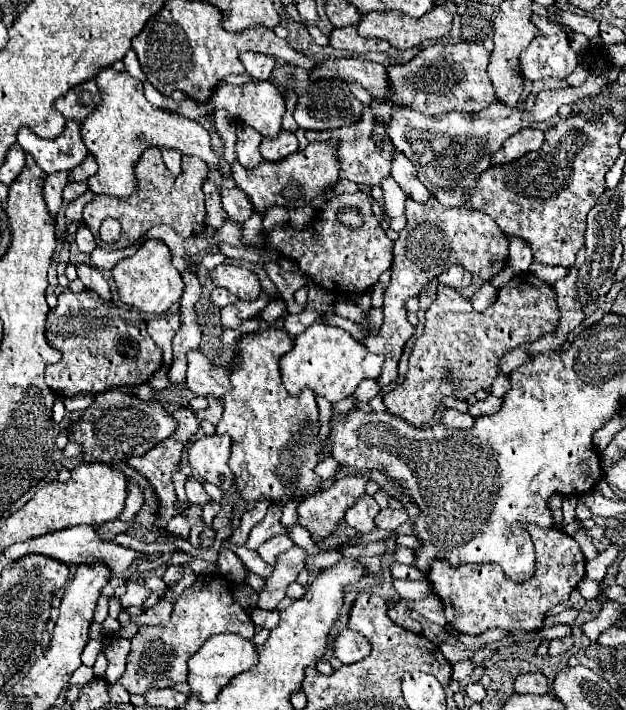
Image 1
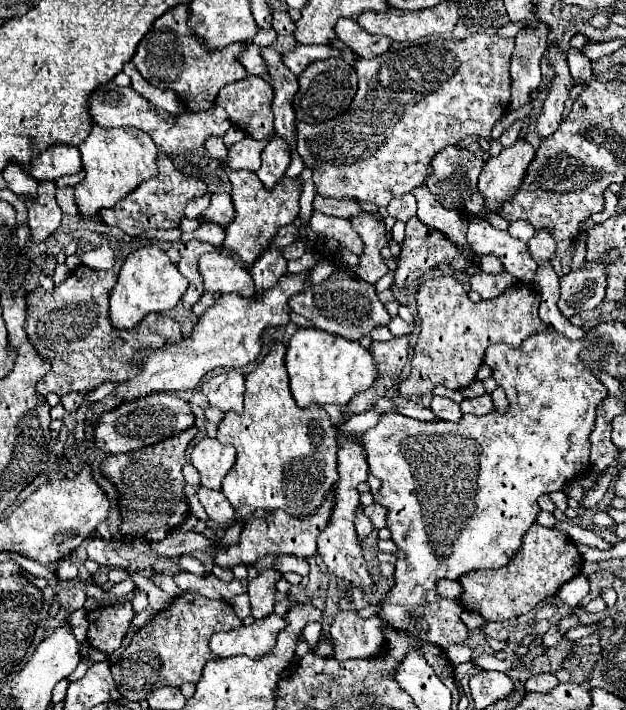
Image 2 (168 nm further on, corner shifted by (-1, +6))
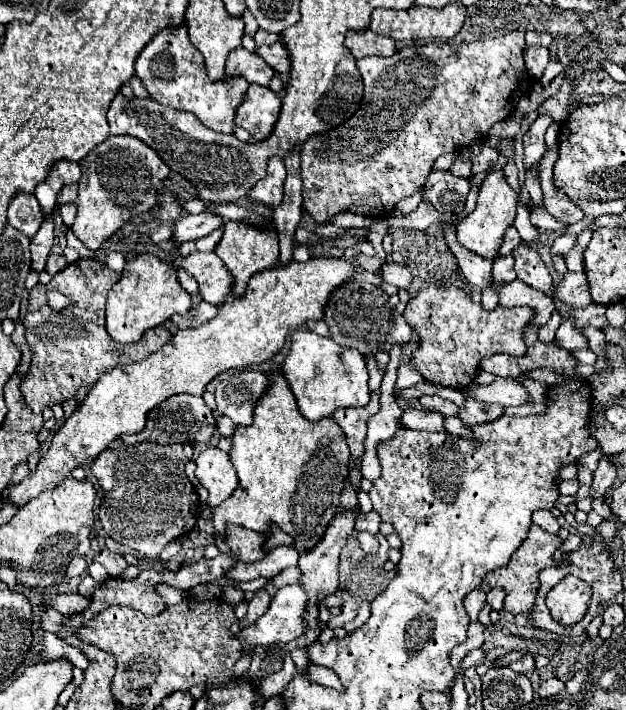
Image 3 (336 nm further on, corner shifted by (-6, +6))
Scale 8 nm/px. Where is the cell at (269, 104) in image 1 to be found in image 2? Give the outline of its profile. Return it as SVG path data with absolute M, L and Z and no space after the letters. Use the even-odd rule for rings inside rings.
M249 75L219 91L217 103L227 111L229 121L253 139L271 139L273 133L273 89L261 77Z

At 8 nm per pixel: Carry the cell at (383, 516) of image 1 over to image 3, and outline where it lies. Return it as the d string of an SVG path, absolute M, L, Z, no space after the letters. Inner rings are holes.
M370 511L370 513L360 513L354 527L356 527L356 531L370 531L372 535L376 535L380 523L382 523L380 515L376 511Z

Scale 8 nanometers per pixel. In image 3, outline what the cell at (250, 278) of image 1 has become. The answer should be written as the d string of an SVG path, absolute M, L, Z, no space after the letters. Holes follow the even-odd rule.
M174 251L174 265L184 267L196 281L200 289L200 297L212 305L222 305L232 297L234 277L226 271L222 259L216 253L194 253L186 259Z

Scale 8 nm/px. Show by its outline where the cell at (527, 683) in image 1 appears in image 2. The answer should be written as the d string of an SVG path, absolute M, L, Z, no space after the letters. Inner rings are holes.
M541 673L541 675L535 675L531 679L527 679L525 683L525 689L527 691L537 691L537 693L549 693L553 687L557 687L559 681L555 675L551 673Z

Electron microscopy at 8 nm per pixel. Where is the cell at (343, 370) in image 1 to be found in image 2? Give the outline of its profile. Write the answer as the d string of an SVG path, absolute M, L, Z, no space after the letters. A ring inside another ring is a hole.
M299 327L295 331L295 335L287 343L285 367L289 373L293 399L301 409L309 407L311 403L319 407L327 403L347 405L353 395L369 389L369 385L377 377L377 367L373 365L373 357L367 349L363 349L357 341L347 341L315 327Z

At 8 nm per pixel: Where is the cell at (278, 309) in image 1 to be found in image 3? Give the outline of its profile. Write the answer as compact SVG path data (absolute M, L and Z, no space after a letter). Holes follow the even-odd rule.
M310 259L306 263L298 263L292 261L290 265L276 265L268 271L256 273L252 277L252 281L246 287L244 297L236 297L226 301L224 305L218 307L218 315L214 319L210 319L208 323L194 327L194 329L184 329L178 331L164 347L160 347L158 351L150 353L150 357L146 357L144 361L136 361L130 365L122 365L116 367L108 373L104 373L98 379L98 385L94 385L88 393L88 397L82 401L82 405L76 409L76 413L66 419L66 423L60 427L60 431L54 435L52 445L48 449L48 453L40 459L38 469L32 477L26 477L20 485L12 487L10 491L4 491L4 501L10 499L18 505L28 503L30 499L38 497L42 491L48 489L56 489L74 467L84 465L84 463L92 463L116 437L124 435L124 433L138 433L144 427L144 419L146 413L158 405L160 401L164 401L166 397L178 395L178 393L188 393L188 395L202 395L204 387L222 371L228 369L244 369L248 365L258 365L262 361L268 361L274 357L274 353L278 349L282 349L284 339L290 331L300 329L308 319L322 319L324 313L324 305L330 297L330 293L350 281L352 277L352 265L344 259ZM244 331L248 333L248 337L258 343L258 345L244 345Z

